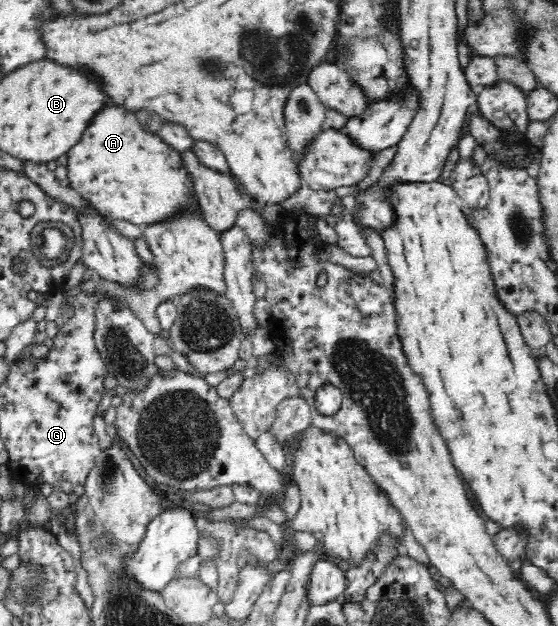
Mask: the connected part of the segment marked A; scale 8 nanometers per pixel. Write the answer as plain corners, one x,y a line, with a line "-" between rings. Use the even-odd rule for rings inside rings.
103,107
91,116
82,136
69,148
63,161
67,167
67,185
87,199
95,211
111,215
116,219
125,219
141,227
155,220
165,220
181,209
198,203
187,170
183,168
180,152
165,143
157,133
145,131
134,112
123,107

